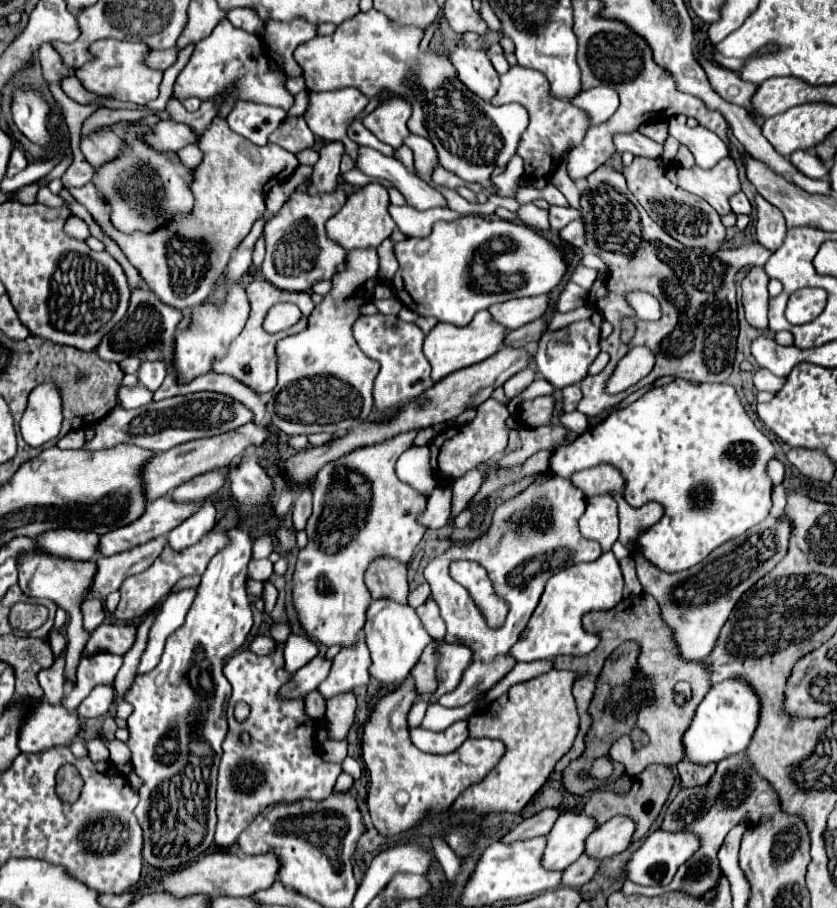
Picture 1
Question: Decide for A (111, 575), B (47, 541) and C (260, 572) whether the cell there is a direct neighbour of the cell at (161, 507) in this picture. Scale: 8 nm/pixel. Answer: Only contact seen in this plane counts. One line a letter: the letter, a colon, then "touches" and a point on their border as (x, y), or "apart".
A: touches (131, 548)
B: touches (97, 545)
C: apart

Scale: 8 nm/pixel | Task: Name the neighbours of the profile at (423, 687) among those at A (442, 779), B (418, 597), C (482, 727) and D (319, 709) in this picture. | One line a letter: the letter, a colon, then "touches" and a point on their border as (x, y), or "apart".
A: touches (413, 687)
B: apart
C: apart
D: apart

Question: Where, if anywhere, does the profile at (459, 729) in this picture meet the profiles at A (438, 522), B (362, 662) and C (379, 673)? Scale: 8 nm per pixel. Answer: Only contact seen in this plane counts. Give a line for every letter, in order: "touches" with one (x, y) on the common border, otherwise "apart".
A: apart
B: apart
C: apart

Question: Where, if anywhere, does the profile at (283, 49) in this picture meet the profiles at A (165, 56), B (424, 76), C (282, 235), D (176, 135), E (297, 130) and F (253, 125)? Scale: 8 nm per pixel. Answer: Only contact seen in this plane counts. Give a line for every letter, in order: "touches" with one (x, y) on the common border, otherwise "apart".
A: apart
B: touches (295, 59)
C: apart
D: apart
E: apart
F: apart

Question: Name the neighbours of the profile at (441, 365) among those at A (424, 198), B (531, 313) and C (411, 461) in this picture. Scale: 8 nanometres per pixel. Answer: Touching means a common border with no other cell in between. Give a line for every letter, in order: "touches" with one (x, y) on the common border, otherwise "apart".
A: apart
B: touches (496, 320)
C: apart

